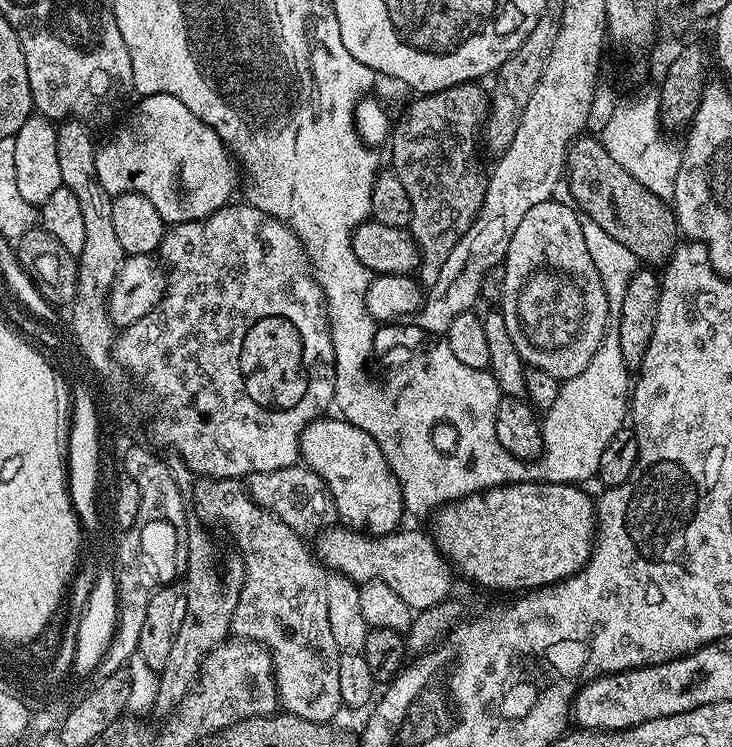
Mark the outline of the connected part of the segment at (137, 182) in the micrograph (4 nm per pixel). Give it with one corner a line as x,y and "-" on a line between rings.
170,94
146,96
139,102
141,104
129,114
128,121
105,144
101,143
97,147
96,157
94,158
94,170
98,170
98,182
102,182
102,190
106,190
109,196
113,198
127,192
142,194
142,198
150,198
151,204
154,205
154,210
158,210
158,214
164,219
165,225
168,226
181,224
182,222
204,220
210,214
217,212
219,208
225,208
233,197
235,197
232,195
236,192
236,172
238,176
238,165
232,153
229,152
228,147
222,142
222,138
218,138
218,134
214,134
214,130
210,130
210,126
206,126
206,122
202,122
202,118
190,114
190,110
186,110
186,106
182,106
182,102
178,102
178,98
174,98

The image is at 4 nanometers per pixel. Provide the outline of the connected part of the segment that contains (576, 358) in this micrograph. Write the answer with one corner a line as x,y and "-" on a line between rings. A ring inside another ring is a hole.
553,198
538,202
538,206
528,211
522,222
518,222
518,230
514,230
514,238
510,238
510,246
504,256
505,284
498,308
512,344
525,365
546,370
546,374
563,382
586,370
609,323
602,278
598,278
598,270
594,270
594,262
590,262
590,250
586,250
586,238
582,238
581,217
571,203
559,204
558,200

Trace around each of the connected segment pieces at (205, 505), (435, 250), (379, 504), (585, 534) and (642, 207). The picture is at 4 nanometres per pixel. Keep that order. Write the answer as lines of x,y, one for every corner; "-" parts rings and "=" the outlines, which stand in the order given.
201,476
195,481
197,484
192,488
192,498
190,494
190,504
196,507
196,512
204,520
221,520
228,527
231,543
234,545
240,557
244,559
244,585
242,586
242,594
238,598
238,606
234,606
234,618
232,619
233,637
242,640
253,640
267,650
272,659
272,672
276,676
276,695
278,704
281,709
289,716
297,716
298,718
306,718
310,722
318,722
319,724
327,724
335,721
335,716
342,712
342,693
338,690
338,662
342,655
342,649
334,642
334,634
330,634
330,622
326,619
326,584
324,578
326,569
315,555
306,545
305,537
299,536
294,530
290,530
290,526
286,526
286,522
282,522
278,518
274,518
272,512
262,510
248,497
248,489
239,479
227,480
226,478
214,478
213,476
=
473,82
417,95
390,132
390,168
398,174
398,182
402,182
409,199
407,229
420,252
418,280
424,286
438,279
442,262
446,262
482,206
486,176
472,157
488,114
488,92
480,87
=
325,414
319,420
310,422
306,430
302,430
300,460
304,467
314,470
314,474
318,474
318,478
322,478
322,482
330,490
341,525
350,527
355,532
366,532
369,536
385,536
401,527
400,519
405,519
406,513
400,483
398,478
394,478
382,450
378,450
378,442
374,442
374,438
366,434
366,430
354,426
349,420
=
551,482
503,484
500,488
487,488
485,492
475,492
437,508
430,520
430,535
436,549
459,575
461,572
466,579
484,588
497,588
500,592
511,594
544,588
580,571
592,552
594,500
582,489
574,484
=
588,135
577,136
568,148
566,184
568,180
568,192
572,195
571,203
587,219
598,222
598,226
602,226
602,230
606,230
606,234
610,234
614,242
622,242
622,246
626,246
626,250
630,250
630,254
634,254
641,265
663,266
667,264
678,243
678,225
673,209
661,197
646,190
629,172
622,170
622,166
618,166
618,162
614,162
614,158
608,156
608,152
595,135

